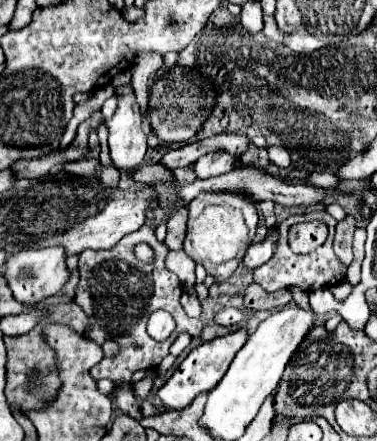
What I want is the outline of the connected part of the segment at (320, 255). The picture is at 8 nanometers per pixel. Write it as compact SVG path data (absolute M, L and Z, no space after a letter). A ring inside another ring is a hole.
M325 207L321 209L313 209L309 213L303 213L303 215L291 215L289 219L281 221L279 223L279 247L277 247L277 255L273 255L273 259L269 259L267 263L263 263L261 267L253 269L253 283L261 285L267 293L273 293L273 291L279 291L279 289L289 289L289 287L299 287L301 291L315 291L315 289L325 289L325 287L333 287L337 283L341 283L345 279L345 271L347 267L341 267L341 261L333 255L333 233L335 233L335 225L337 221L327 213ZM307 219L325 219L325 223L329 225L329 237L325 241L325 245L321 245L317 251L309 253L309 255L297 255L289 249L289 243L287 243L287 233L289 233L289 227L293 223L299 223L299 221L307 221Z

